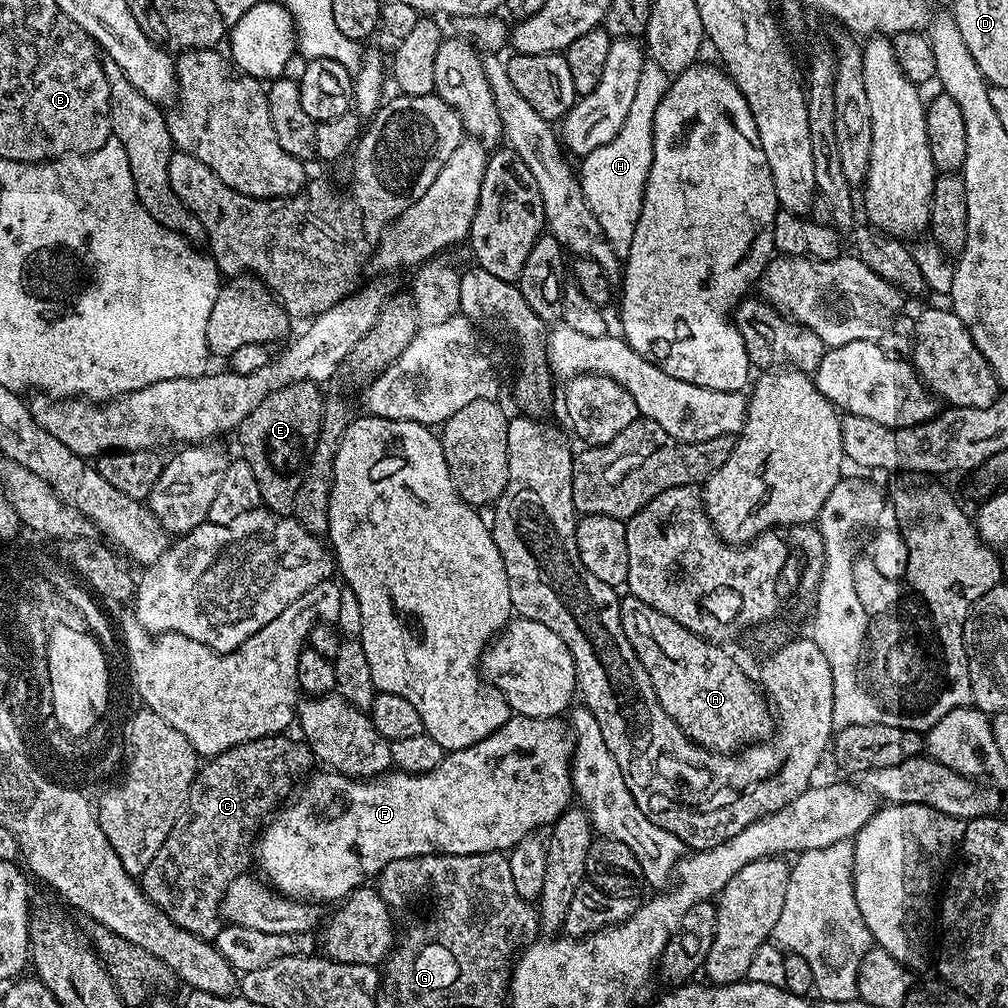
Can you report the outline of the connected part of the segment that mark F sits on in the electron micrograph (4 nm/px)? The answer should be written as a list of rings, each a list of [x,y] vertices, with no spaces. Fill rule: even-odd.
[[[513,715],[501,728],[494,730],[494,734],[482,738],[482,742],[478,742],[469,748],[462,748],[458,752],[448,752],[444,760],[433,772],[424,772],[421,776],[411,776],[408,772],[389,770],[384,775],[375,778],[353,778],[351,776],[343,776],[341,772],[335,770],[313,771],[310,776],[312,781],[309,782],[308,788],[301,790],[300,797],[289,808],[281,807],[271,817],[273,820],[270,821],[271,819],[269,819],[259,833],[258,843],[255,845],[254,852],[257,857],[260,855],[260,868],[265,872],[263,875],[269,881],[274,880],[272,882],[277,884],[279,891],[285,896],[307,898],[312,902],[321,902],[320,900],[337,900],[336,902],[340,902],[349,894],[355,892],[365,882],[371,881],[368,880],[371,876],[373,879],[386,865],[398,858],[426,856],[429,853],[461,856],[462,854],[482,854],[483,852],[511,850],[520,839],[524,839],[526,836],[540,830],[536,828],[542,827],[543,824],[545,826],[555,824],[558,817],[573,803],[572,750],[574,740],[570,735],[569,725],[565,721],[563,724],[562,721],[563,719],[551,716],[530,718],[529,716]]]

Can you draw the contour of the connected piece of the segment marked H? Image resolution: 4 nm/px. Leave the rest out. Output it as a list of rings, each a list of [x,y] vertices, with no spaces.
[[[651,58],[645,59],[630,111],[626,114],[626,122],[622,122],[622,130],[618,130],[618,134],[614,134],[606,146],[598,146],[598,150],[579,161],[578,179],[582,194],[594,218],[598,218],[598,226],[606,242],[610,242],[620,258],[627,257],[630,242],[634,242],[634,230],[638,226],[646,182],[654,158],[654,114],[658,110],[658,102],[662,102],[668,93],[669,83],[670,73],[662,70],[662,66],[658,66]]]

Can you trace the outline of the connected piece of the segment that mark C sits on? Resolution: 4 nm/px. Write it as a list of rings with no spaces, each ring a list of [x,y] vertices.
[[[277,734],[240,743],[220,755],[211,757],[199,767],[188,791],[185,814],[175,820],[166,840],[162,842],[157,854],[154,854],[153,861],[138,880],[148,898],[179,928],[211,940],[220,933],[221,925],[216,924],[216,920],[219,921],[220,918],[220,906],[225,891],[230,882],[247,873],[254,841],[261,831],[265,812],[271,813],[279,805],[279,798],[292,786],[292,778],[304,774],[306,776],[315,765],[316,759],[307,741],[290,737]]]

